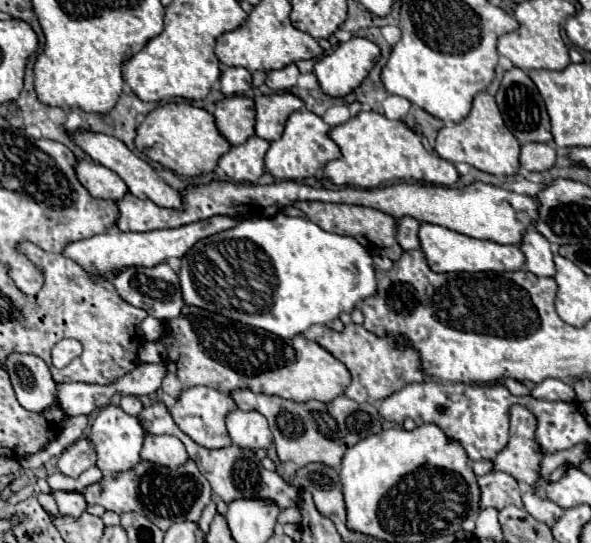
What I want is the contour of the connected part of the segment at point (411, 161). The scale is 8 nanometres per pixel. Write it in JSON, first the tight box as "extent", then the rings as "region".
{"extent":[324,110,458,188],"region":[[[362,110],[348,122],[334,126],[330,130],[330,138],[340,146],[340,158],[326,164],[324,172],[336,186],[358,186],[358,188],[376,188],[380,184],[386,184],[390,180],[422,180],[438,186],[454,186],[458,180],[458,172],[452,162],[436,156],[434,152],[428,152],[422,146],[422,138],[410,130],[402,120],[388,120],[384,114]]]}

